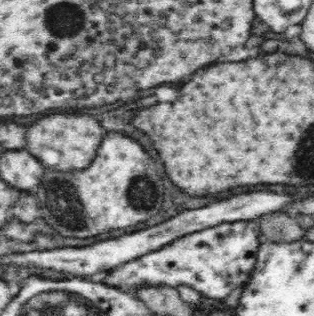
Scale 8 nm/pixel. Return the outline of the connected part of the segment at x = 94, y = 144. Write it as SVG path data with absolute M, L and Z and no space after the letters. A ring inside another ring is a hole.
M49 116L29 126L25 150L33 154L49 172L75 172L91 166L103 136L103 128L91 116Z

